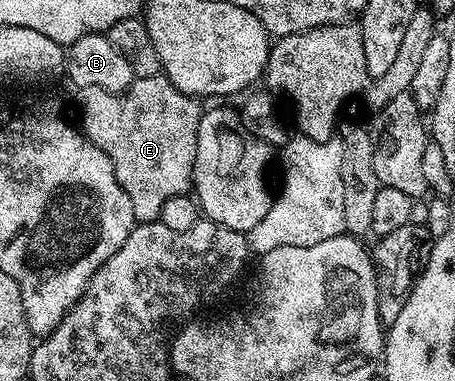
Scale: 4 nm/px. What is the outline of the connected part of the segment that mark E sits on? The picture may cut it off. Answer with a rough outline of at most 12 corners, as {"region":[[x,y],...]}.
{"region":[[165,75],[79,88],[136,221],[192,191],[204,109]]}

